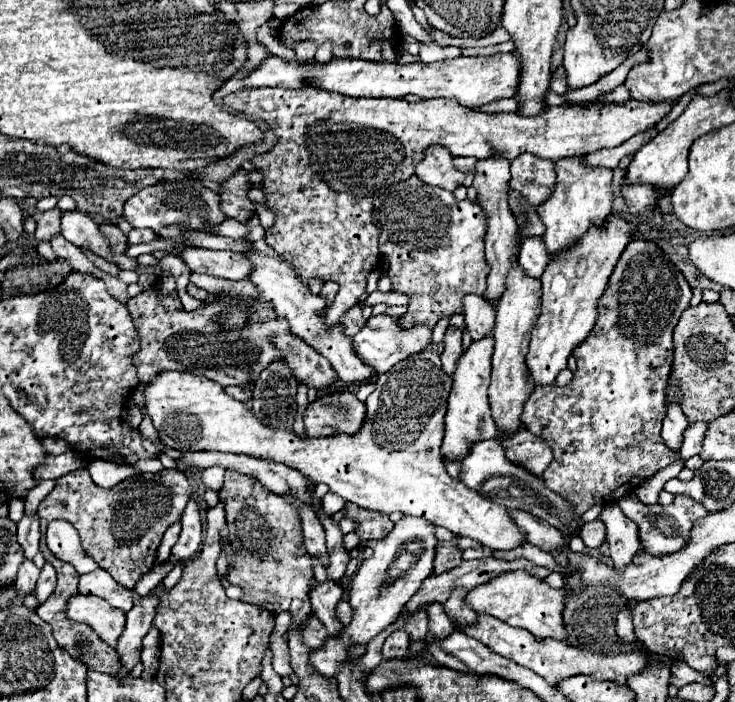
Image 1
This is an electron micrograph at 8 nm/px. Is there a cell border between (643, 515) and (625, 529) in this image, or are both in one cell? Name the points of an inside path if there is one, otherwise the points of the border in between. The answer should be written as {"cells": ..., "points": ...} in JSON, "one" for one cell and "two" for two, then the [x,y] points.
{"cells":"two","points":[[617,503],[623,514],[639,526],[641,542],[643,543],[642,553]]}

